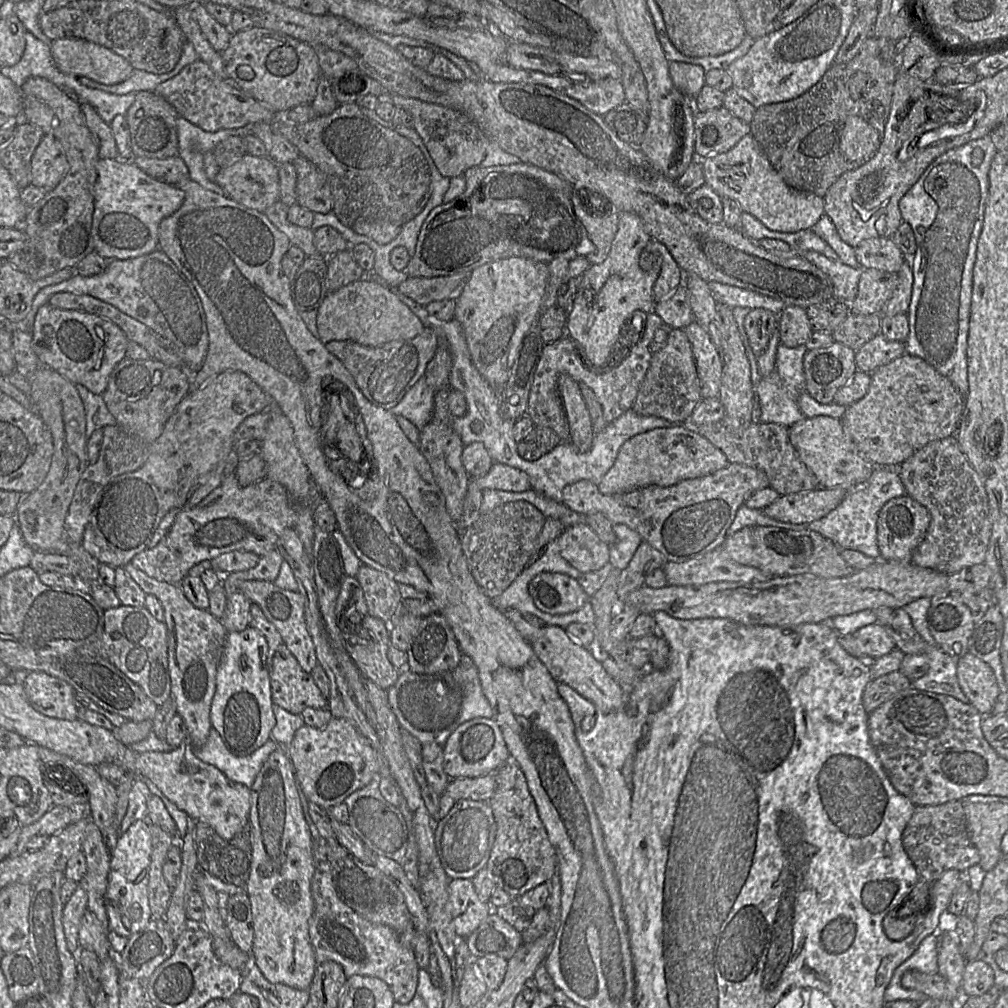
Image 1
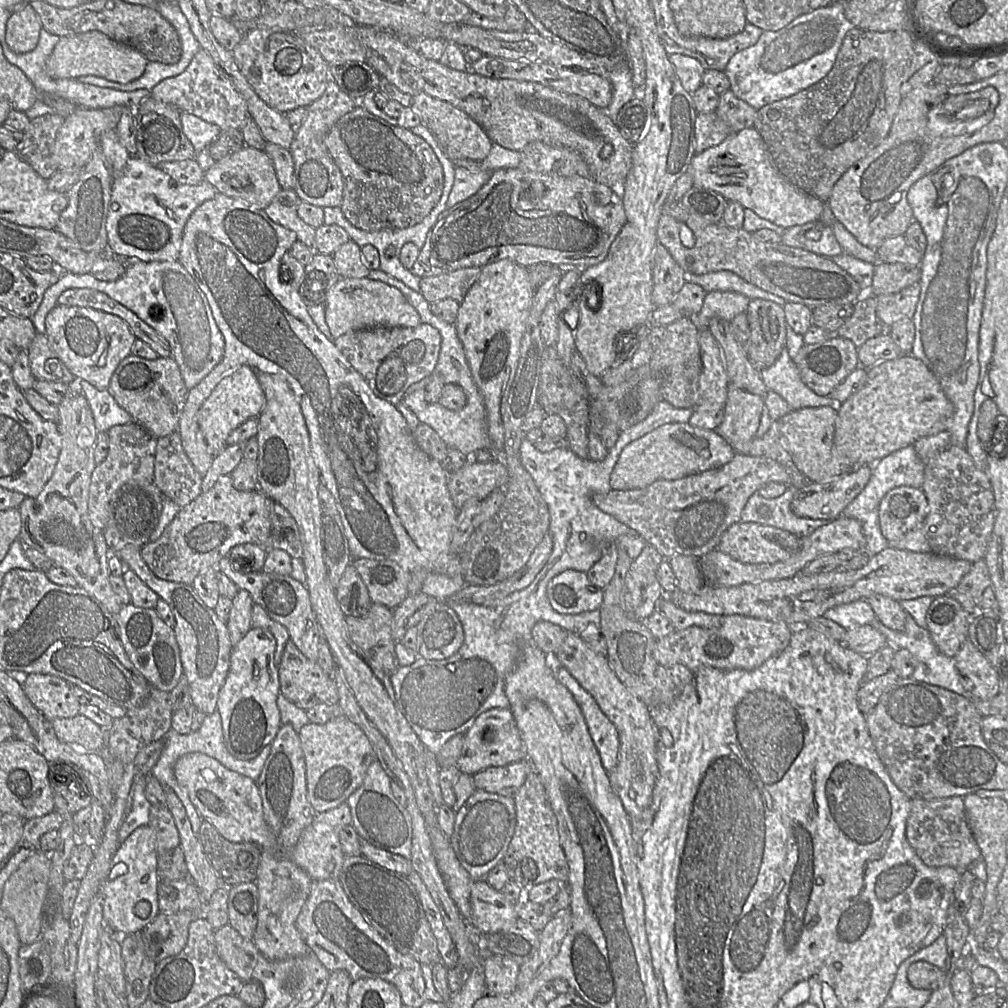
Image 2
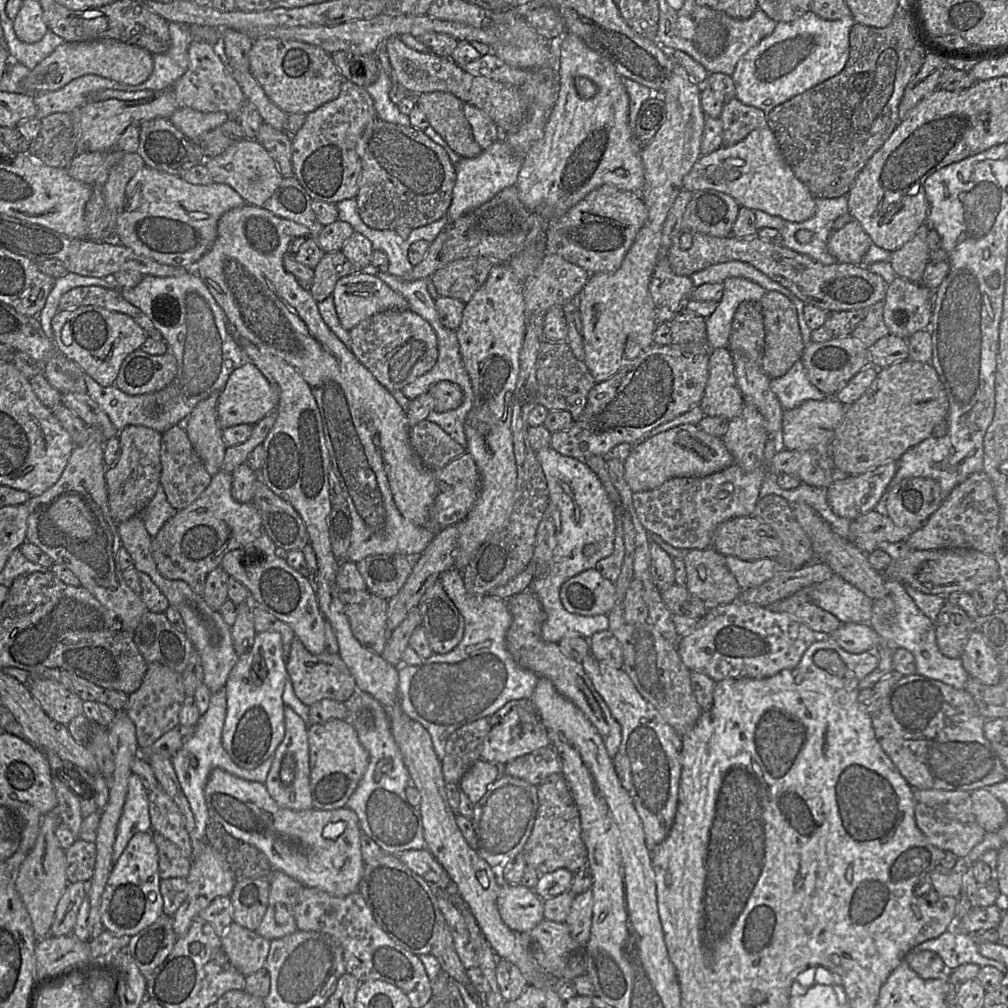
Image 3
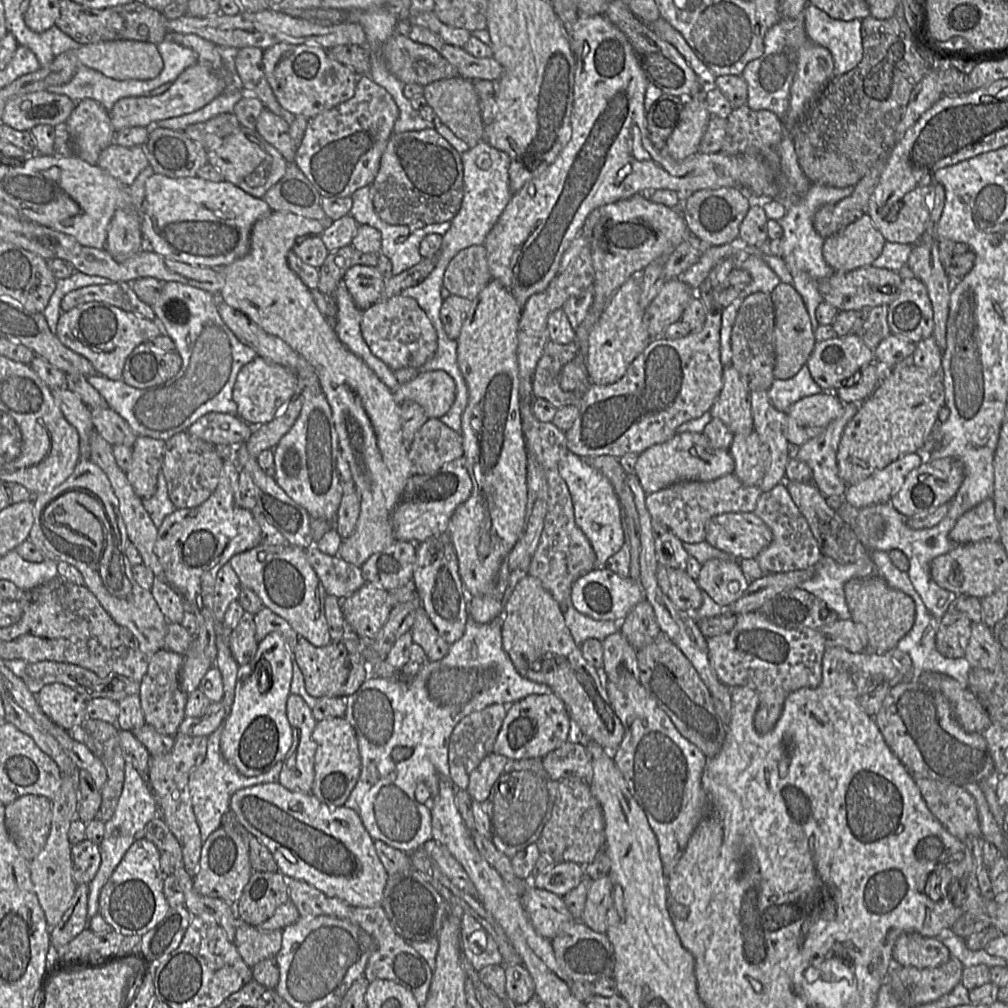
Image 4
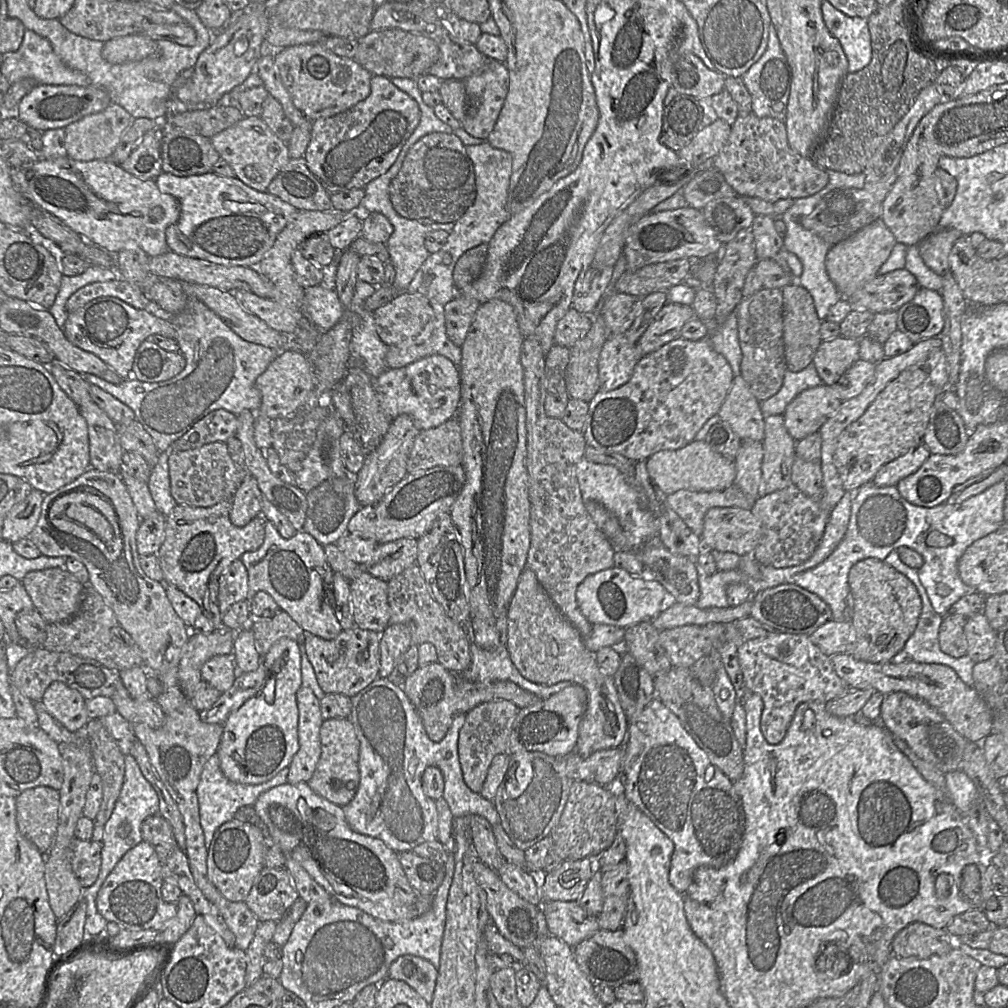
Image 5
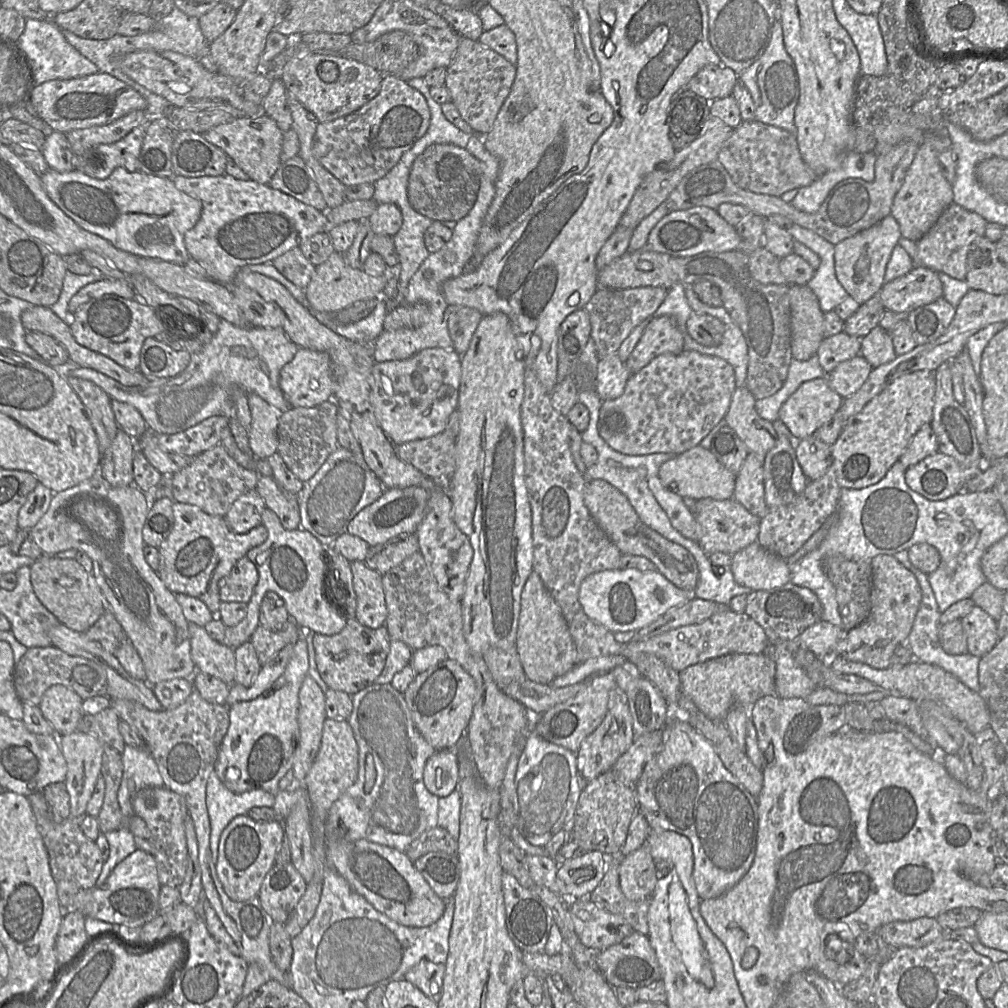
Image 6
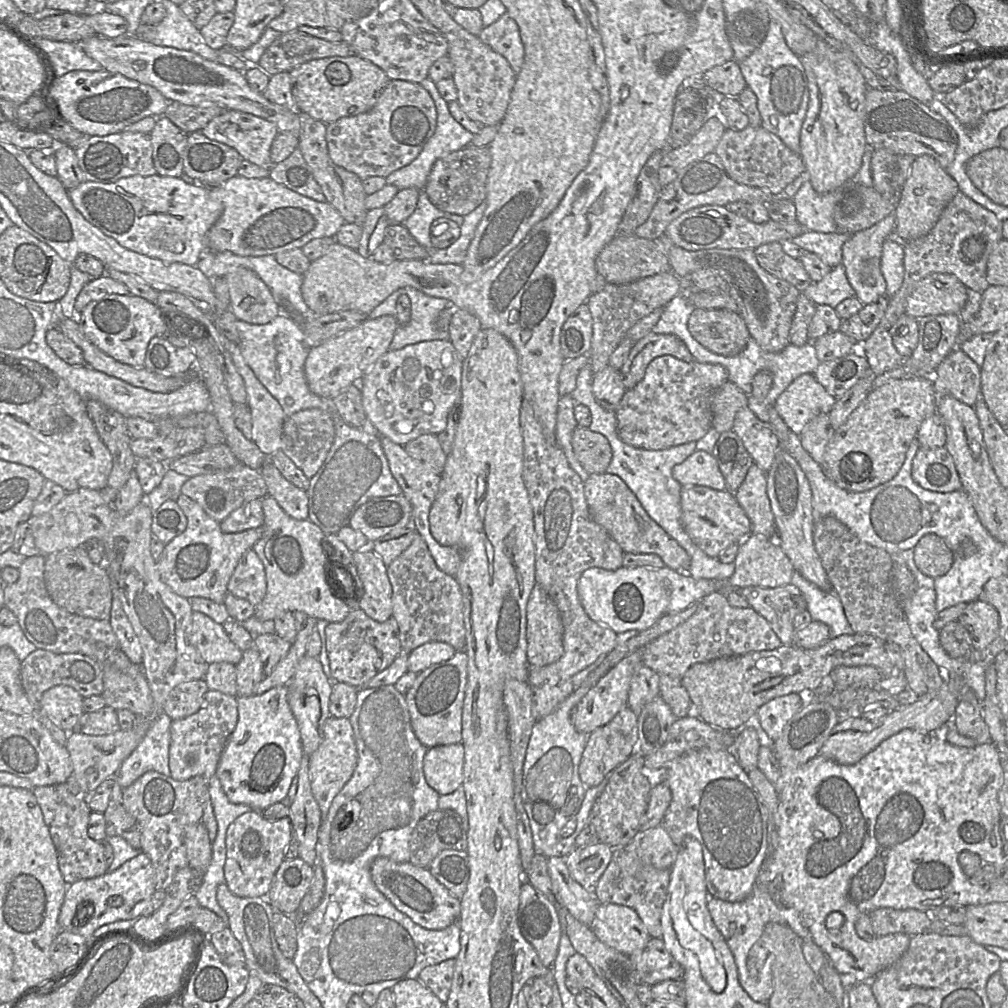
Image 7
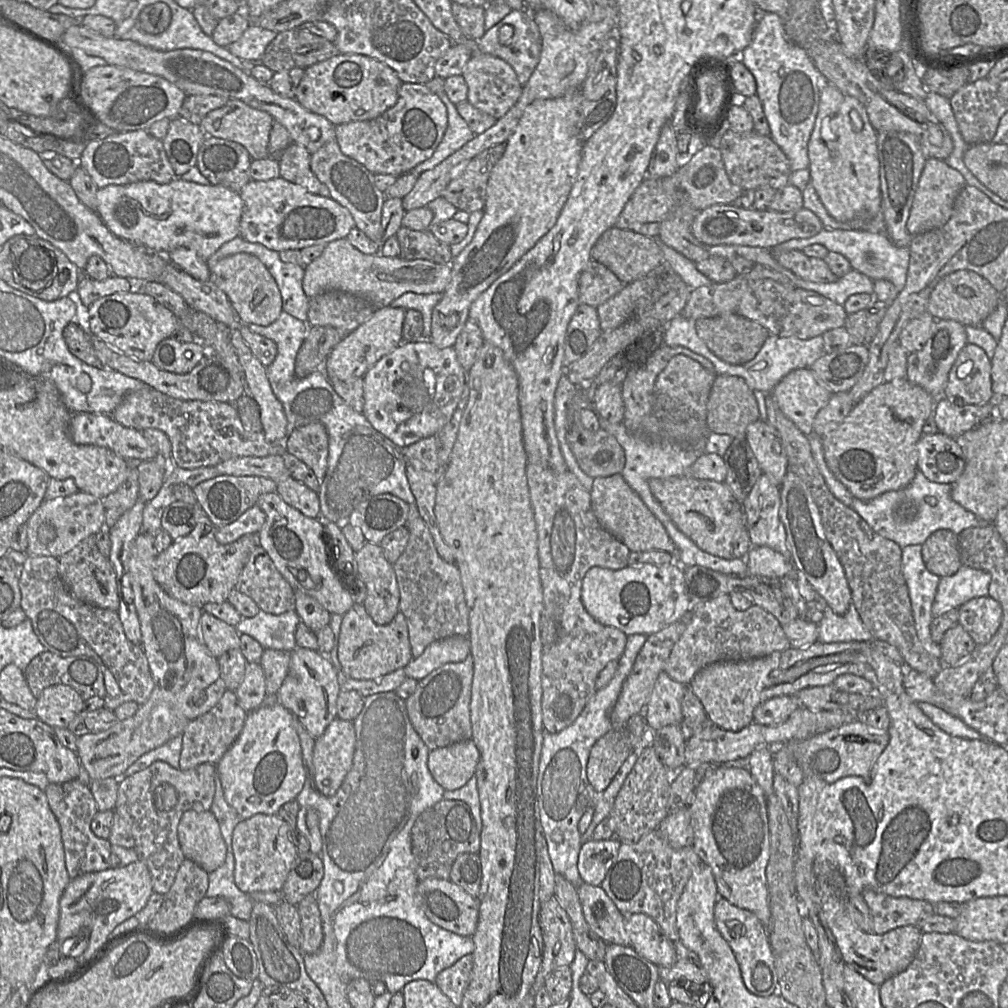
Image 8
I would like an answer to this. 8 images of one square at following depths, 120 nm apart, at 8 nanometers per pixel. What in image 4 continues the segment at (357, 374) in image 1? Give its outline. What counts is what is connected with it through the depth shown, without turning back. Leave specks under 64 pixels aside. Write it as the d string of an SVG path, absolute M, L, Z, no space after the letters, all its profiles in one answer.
M396 295L379 300L363 312L360 328L371 352L393 371L418 368L429 361L437 350L436 330L413 298Z

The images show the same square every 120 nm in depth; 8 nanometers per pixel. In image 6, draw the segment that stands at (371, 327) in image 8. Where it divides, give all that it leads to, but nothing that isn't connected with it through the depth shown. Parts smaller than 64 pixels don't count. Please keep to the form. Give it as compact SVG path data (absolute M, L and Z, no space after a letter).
M299 347L294 358L280 372L280 388L290 407L312 407L334 400L335 380L330 356L325 352Z

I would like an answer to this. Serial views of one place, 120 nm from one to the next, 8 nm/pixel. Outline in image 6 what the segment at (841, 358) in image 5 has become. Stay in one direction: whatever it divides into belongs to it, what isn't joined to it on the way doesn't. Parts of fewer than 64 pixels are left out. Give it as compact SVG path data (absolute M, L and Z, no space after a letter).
M845 332L824 338L816 355L825 373L830 373L839 363L860 354L861 339Z

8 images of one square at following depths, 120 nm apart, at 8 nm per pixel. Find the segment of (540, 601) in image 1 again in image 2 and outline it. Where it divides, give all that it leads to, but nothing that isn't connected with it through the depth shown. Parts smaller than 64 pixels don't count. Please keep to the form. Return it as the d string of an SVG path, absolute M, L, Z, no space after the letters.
M568 569L550 580L547 597L558 613L580 614L599 610L603 602L603 589L594 586L586 572Z

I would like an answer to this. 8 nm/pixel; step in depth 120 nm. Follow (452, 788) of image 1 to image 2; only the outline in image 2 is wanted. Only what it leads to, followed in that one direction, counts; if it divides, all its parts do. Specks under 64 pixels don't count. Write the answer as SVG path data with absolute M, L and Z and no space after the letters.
M527 758L505 766L488 767L473 775L474 786L477 790L513 796L532 770Z

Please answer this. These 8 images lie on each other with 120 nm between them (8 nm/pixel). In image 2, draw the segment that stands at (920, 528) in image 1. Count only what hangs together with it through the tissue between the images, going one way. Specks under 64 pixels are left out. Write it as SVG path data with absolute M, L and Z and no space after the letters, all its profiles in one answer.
M908 486L893 489L880 503L881 532L889 543L894 543L920 526L928 513L929 504L922 489Z

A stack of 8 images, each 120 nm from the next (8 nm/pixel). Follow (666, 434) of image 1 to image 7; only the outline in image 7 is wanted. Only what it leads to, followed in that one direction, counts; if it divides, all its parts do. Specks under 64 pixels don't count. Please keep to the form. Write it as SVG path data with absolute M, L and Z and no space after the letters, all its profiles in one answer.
M697 450L682 463L674 466L673 478L681 486L705 486L726 490L725 479L712 453Z

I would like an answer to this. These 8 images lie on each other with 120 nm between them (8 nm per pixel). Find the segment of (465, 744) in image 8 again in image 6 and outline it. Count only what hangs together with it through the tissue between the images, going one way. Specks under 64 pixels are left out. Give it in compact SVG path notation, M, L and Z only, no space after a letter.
M454 749L438 750L430 756L423 771L423 781L427 790L445 797L457 789L459 784L459 764Z

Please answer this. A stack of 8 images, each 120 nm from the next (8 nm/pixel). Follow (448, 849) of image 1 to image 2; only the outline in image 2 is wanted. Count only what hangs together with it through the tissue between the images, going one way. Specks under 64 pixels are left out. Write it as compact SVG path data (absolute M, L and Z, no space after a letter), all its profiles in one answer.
M475 790L456 812L449 843L461 866L473 880L484 880L486 874L503 860L516 827L513 796Z

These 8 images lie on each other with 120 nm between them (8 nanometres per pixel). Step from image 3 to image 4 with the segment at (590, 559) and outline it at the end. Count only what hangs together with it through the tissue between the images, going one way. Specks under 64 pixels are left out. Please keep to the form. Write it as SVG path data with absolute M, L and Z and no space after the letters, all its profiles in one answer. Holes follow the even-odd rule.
M568 452L559 462L559 473L569 489L576 525L590 541L596 554L595 569L603 569L606 561L624 544L621 506L610 481L581 457ZM571 599L563 610L565 623L569 628L575 643L580 646L587 639L603 641L607 636L619 631L618 622L611 620L594 620L578 612L572 605Z

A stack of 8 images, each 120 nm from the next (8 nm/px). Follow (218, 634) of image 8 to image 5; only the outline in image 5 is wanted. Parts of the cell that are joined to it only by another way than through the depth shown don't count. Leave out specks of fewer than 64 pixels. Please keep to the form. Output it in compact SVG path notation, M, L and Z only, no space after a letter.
M232 654L217 655L206 661L201 668L201 679L223 693L238 675Z

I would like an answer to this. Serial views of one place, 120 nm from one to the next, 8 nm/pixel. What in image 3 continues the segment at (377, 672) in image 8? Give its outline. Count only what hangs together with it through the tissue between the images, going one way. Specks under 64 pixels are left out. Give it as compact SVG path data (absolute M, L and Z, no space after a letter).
M296 638L292 641L286 658L286 670L296 697L306 706L323 699L346 702L358 690L353 675L338 653L324 651L317 655L311 654Z

